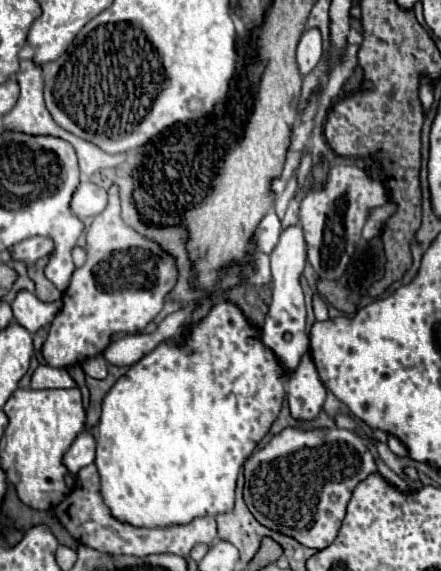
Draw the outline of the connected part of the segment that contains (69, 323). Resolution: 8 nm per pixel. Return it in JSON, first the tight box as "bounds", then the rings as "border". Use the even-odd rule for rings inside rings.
{"bounds":[41,199,179,367],"border":[[[113,199],[111,205],[95,217],[87,231],[87,245],[85,253],[87,259],[83,267],[73,271],[71,283],[67,291],[63,293],[63,307],[51,321],[49,335],[41,347],[41,355],[51,367],[71,367],[71,365],[81,365],[83,361],[97,357],[103,353],[103,349],[111,343],[111,337],[117,333],[139,333],[141,329],[151,323],[157,313],[163,309],[163,301],[167,293],[175,287],[179,271],[177,271],[177,261],[173,255],[165,253],[159,243],[137,235],[137,231],[129,225],[123,223],[117,201]]]}

